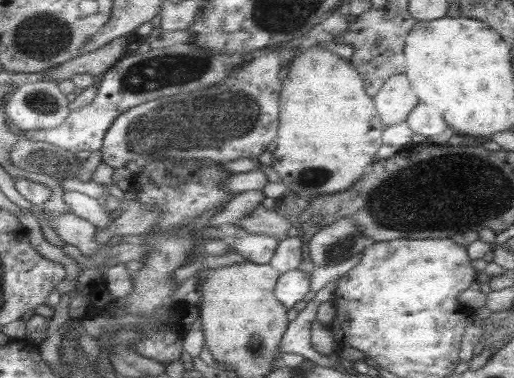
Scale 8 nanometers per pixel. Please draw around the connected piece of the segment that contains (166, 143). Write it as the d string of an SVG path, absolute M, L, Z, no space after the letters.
M286 48L277 51L256 51L253 59L243 62L240 68L233 70L226 81L198 91L181 93L170 97L159 97L126 109L110 124L104 133L101 147L101 163L110 168L120 168L125 162L132 160L143 164L152 159L196 159L225 163L237 158L256 158L266 150L277 133L279 113L278 92L281 88L278 80L278 70L288 65L293 58L293 49Z

